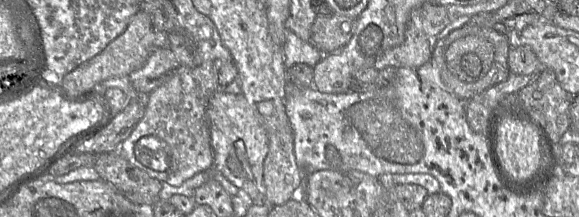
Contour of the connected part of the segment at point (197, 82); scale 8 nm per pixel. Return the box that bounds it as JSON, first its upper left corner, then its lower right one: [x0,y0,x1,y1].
[102,61,219,186]

